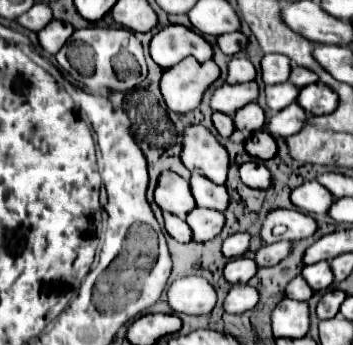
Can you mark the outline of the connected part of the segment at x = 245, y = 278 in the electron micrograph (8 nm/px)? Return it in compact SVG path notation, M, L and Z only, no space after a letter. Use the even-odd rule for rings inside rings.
M243 256L227 262L223 268L223 276L229 284L247 284L255 272L257 272L257 264Z

